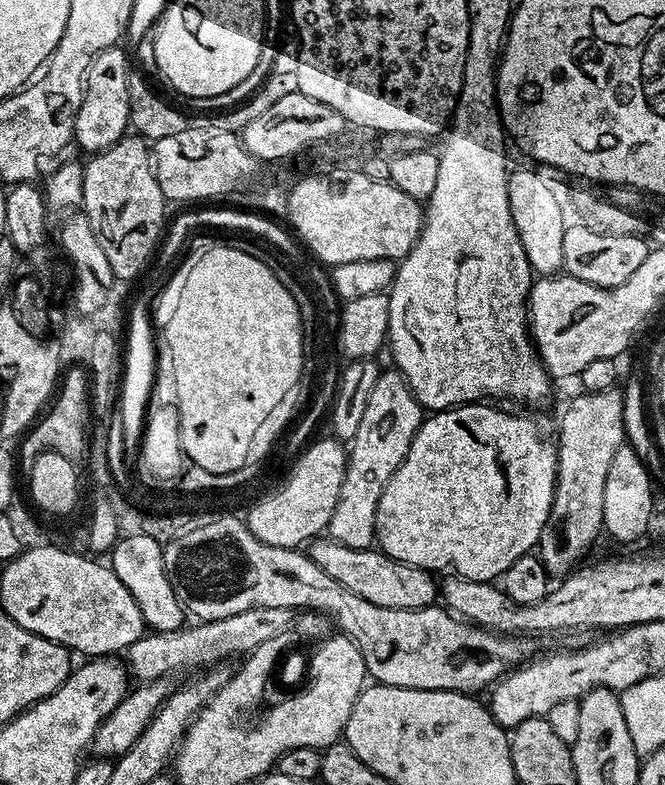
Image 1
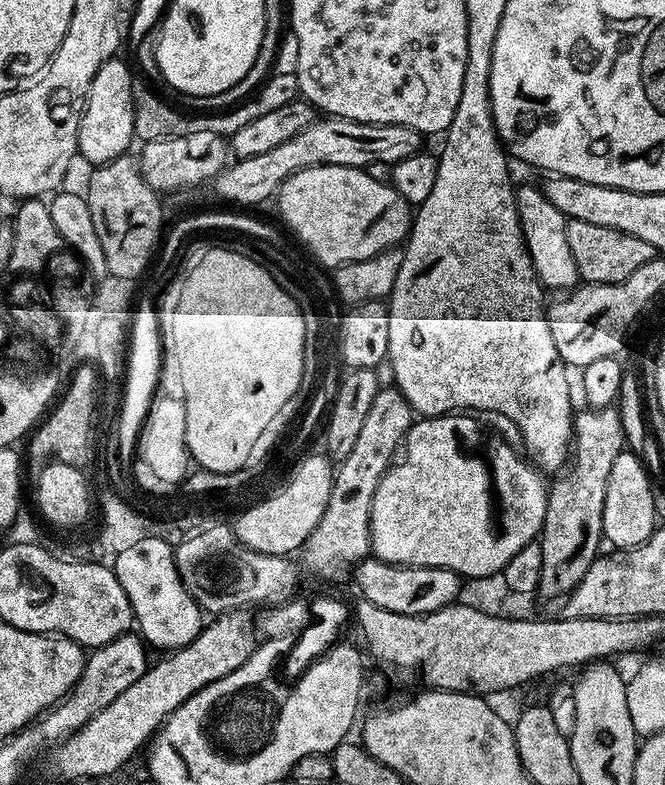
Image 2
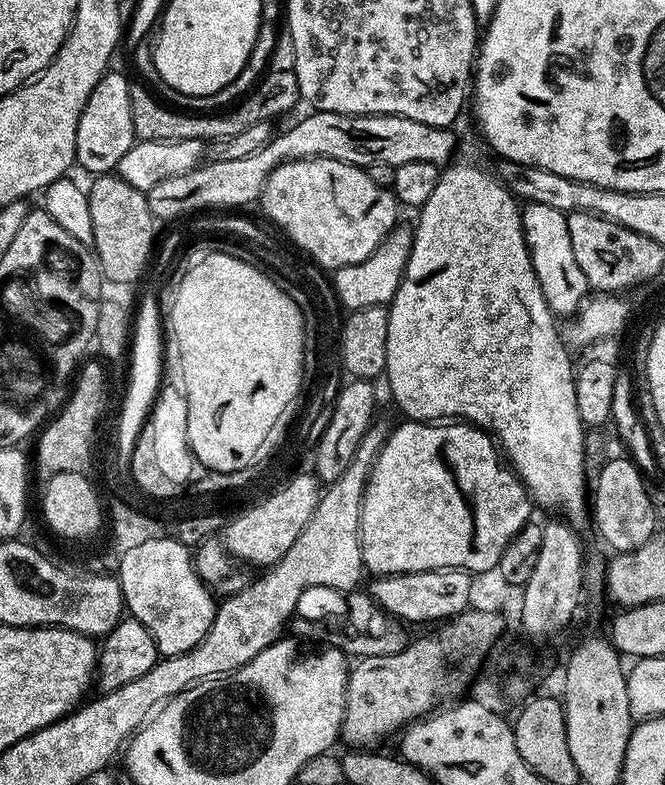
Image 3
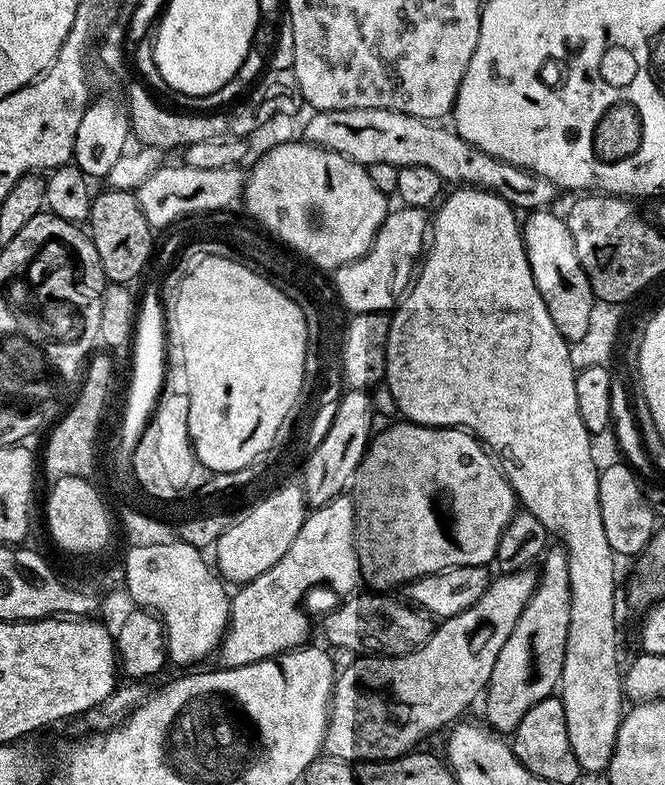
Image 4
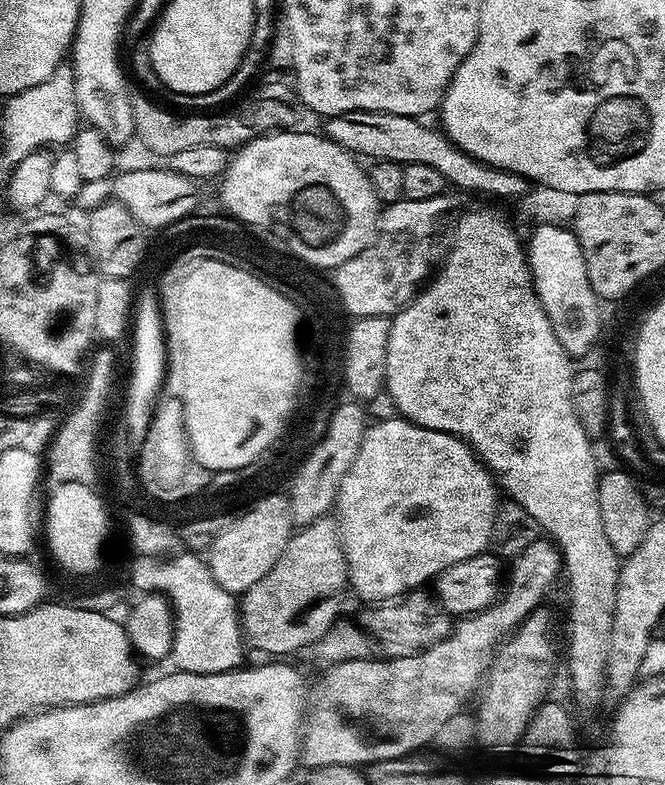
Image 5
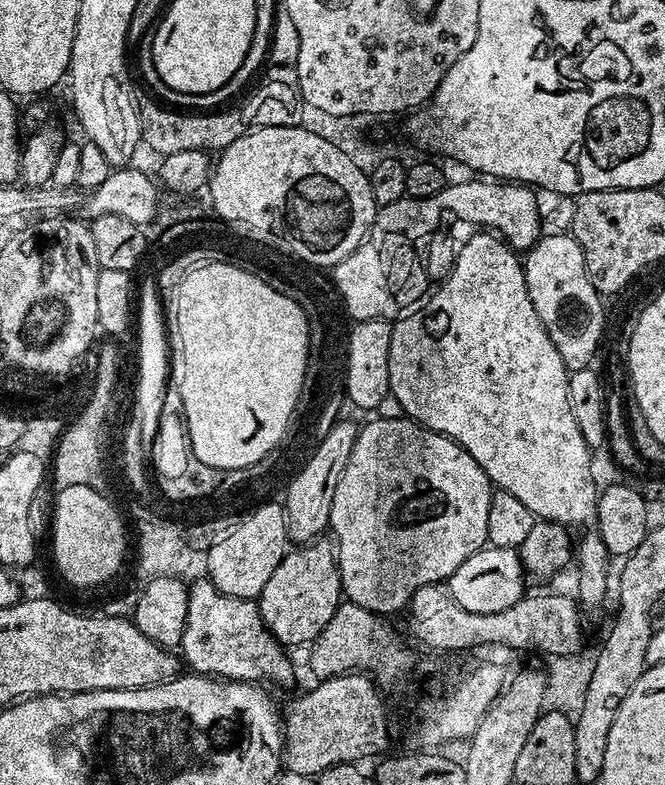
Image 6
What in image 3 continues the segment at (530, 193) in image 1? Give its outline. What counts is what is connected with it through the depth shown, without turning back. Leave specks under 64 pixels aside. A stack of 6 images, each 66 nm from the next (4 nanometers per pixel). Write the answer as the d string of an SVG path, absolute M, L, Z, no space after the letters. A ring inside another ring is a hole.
M525 203L520 221L524 227L528 253L532 255L534 274L542 286L542 294L546 298L548 309L557 318L575 316L589 295L590 289L586 282L586 274L582 274L582 266L578 266L578 261L574 258L574 246L570 246L567 215L550 206Z

